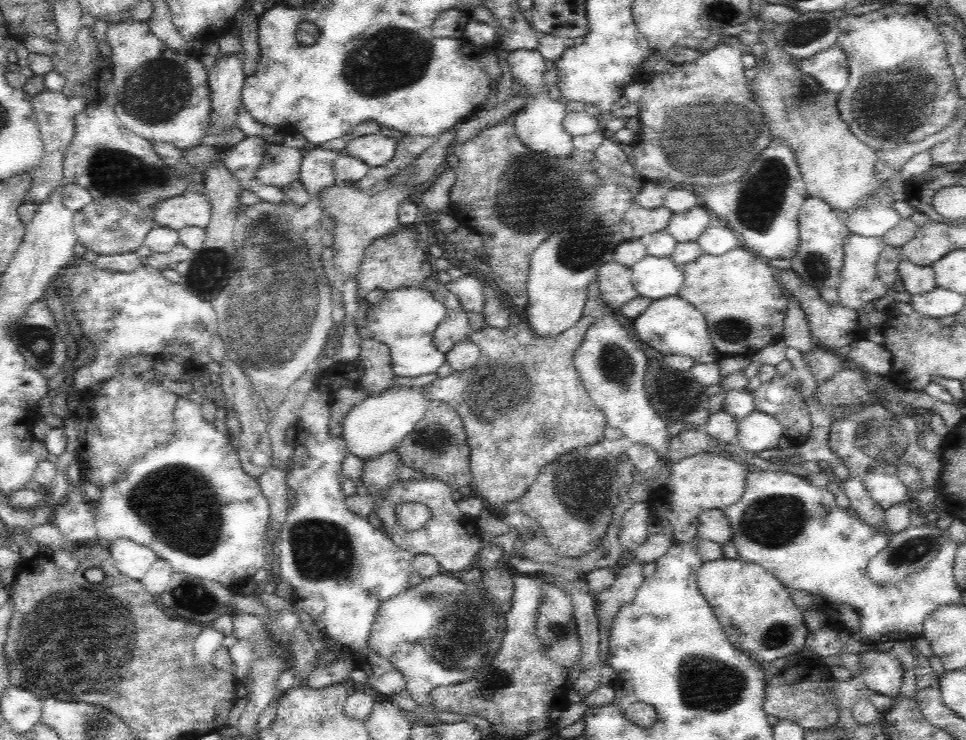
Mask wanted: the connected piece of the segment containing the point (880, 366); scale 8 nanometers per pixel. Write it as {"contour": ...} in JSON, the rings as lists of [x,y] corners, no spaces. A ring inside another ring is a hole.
{"contour":[[[866,338],[852,341],[849,345],[849,358],[862,371],[887,376],[892,368],[892,355],[882,344]]]}

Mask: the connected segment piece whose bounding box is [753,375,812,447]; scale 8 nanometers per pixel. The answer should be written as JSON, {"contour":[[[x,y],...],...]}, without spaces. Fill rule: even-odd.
{"contour":[[[776,375],[770,382],[762,383],[753,395],[755,410],[764,414],[769,414],[776,418],[786,431],[788,444],[794,447],[800,446],[810,434],[812,425],[808,407],[803,399],[800,388],[794,387],[794,380],[786,376]]]}

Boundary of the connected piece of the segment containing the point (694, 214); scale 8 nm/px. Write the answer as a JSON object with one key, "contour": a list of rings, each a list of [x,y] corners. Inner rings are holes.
{"contour":[[[692,208],[688,212],[680,212],[680,214],[672,214],[666,232],[669,232],[674,240],[678,242],[694,242],[704,232],[704,229],[716,218],[704,210],[704,208]]]}

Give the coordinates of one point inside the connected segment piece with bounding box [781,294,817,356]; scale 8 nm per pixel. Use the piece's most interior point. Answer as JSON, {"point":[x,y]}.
{"point":[796,332]}

